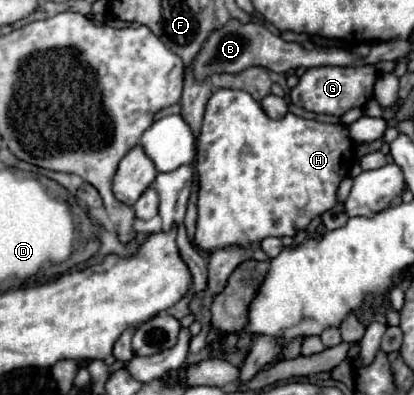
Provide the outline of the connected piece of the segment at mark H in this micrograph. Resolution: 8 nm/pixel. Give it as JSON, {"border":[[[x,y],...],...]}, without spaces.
{"border":[[[219,89],[211,95],[209,103],[207,103],[207,109],[205,109],[205,117],[203,117],[203,125],[201,125],[201,133],[199,133],[199,143],[197,143],[197,163],[195,163],[195,169],[197,169],[197,175],[199,175],[199,199],[197,199],[197,229],[195,229],[195,237],[193,237],[193,243],[203,249],[203,251],[215,251],[215,249],[225,249],[225,247],[257,247],[261,245],[263,239],[267,237],[285,237],[285,235],[291,235],[295,237],[299,231],[305,231],[307,225],[323,215],[325,211],[329,211],[337,199],[335,199],[335,193],[337,193],[337,185],[341,183],[343,177],[349,175],[349,169],[355,161],[355,145],[349,137],[349,129],[347,125],[343,123],[319,123],[319,121],[313,121],[313,119],[301,119],[301,117],[295,117],[293,113],[289,113],[287,117],[283,119],[269,119],[261,105],[247,93],[247,91],[239,91],[239,89]]]}

